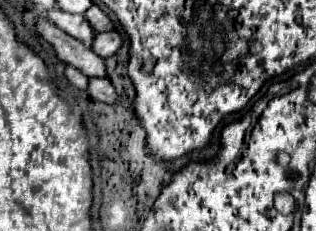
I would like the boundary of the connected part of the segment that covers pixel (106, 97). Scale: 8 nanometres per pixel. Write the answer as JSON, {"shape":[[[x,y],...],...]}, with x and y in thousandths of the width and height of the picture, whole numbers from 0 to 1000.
{"shape":[[[285,338],[278,346],[278,407],[297,433],[335,442],[335,450],[361,450],[367,442],[367,398],[361,398],[361,372],[348,364],[342,338]]]}

